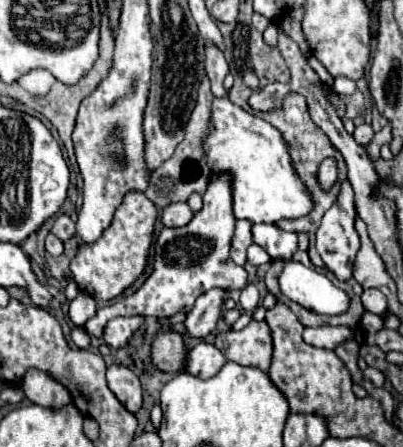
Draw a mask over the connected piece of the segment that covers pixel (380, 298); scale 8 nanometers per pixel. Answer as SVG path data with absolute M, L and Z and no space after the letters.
M370 288L370 290L364 290L362 294L362 304L366 308L366 312L372 312L372 314L382 314L386 312L386 298L380 290L376 288Z

